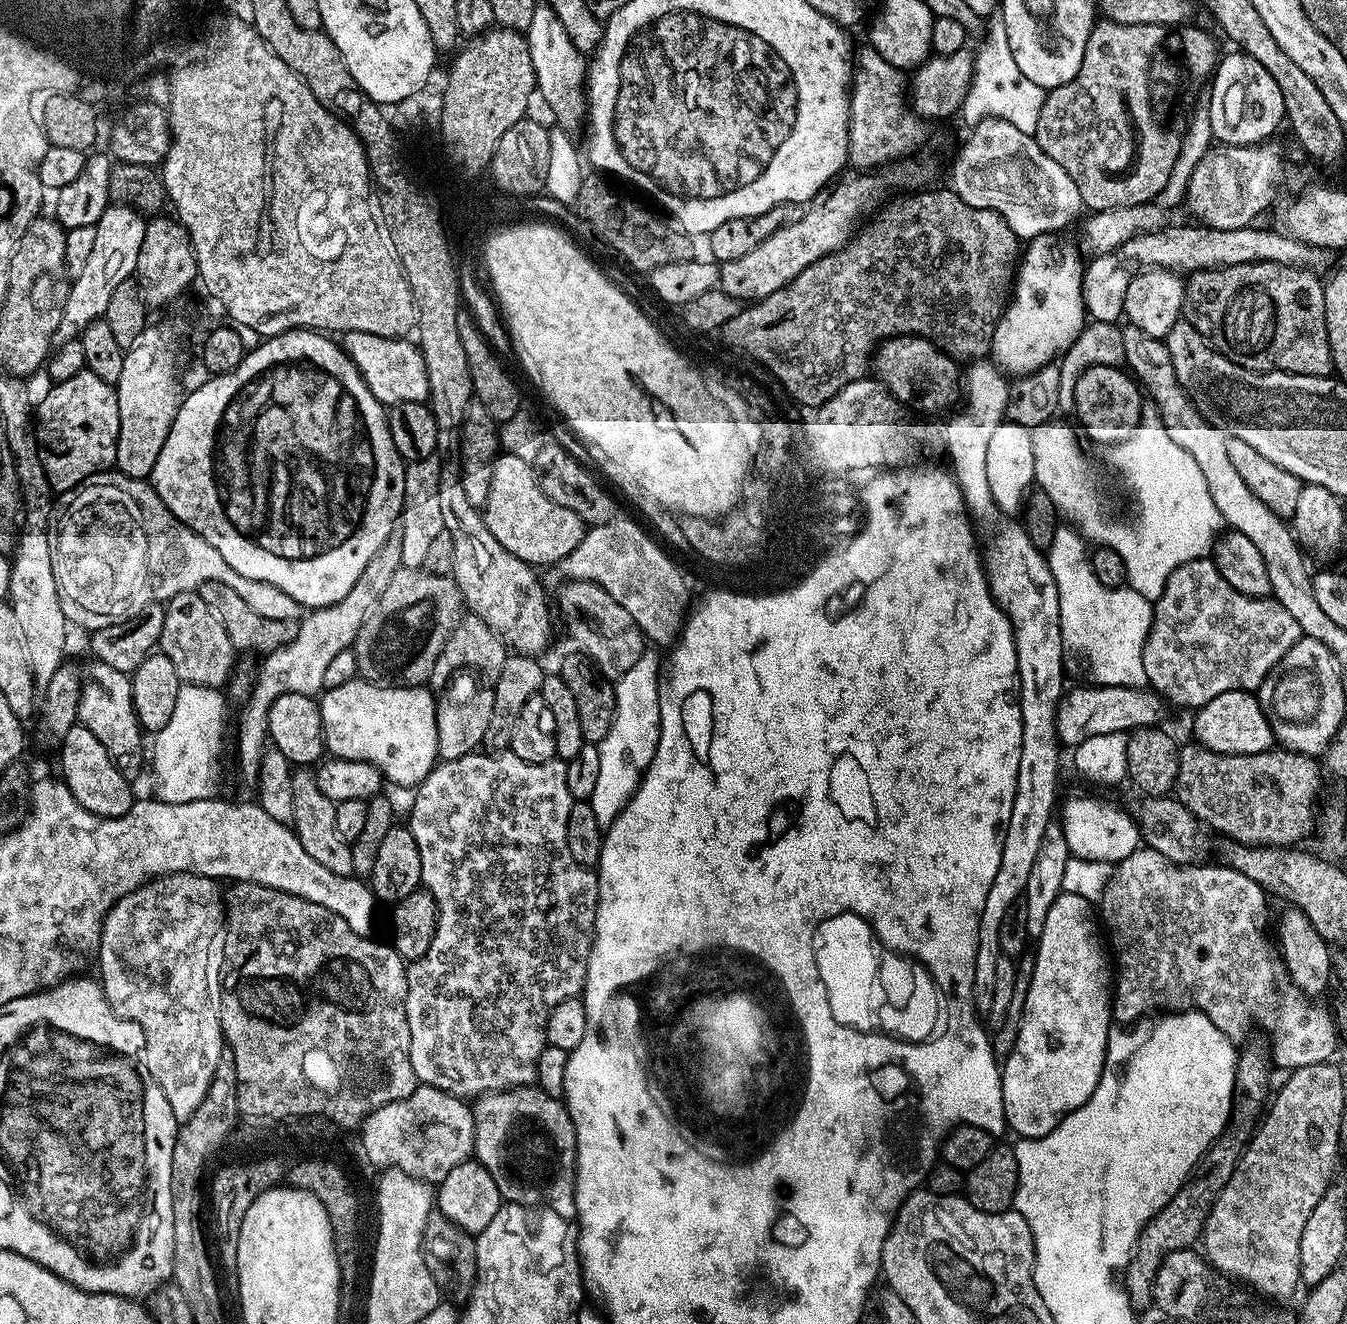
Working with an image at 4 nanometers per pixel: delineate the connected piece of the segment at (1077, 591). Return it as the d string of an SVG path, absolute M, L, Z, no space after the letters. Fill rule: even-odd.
M1057 525L1052 533L1049 548L1046 548L1046 557L1049 568L1053 572L1054 582L1057 583L1058 596L1061 606L1061 630L1064 639L1072 644L1088 659L1088 668L1097 685L1122 686L1123 688L1143 688L1148 684L1146 666L1142 662L1144 643L1148 632L1152 629L1153 601L1142 598L1135 590L1127 586L1109 586L1102 584L1092 568L1089 549L1079 531L1071 525Z

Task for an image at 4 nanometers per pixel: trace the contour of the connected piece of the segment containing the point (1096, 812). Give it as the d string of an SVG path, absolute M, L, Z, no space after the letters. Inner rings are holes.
M1076 796L1064 804L1062 817L1066 842L1073 857L1078 860L1097 860L1115 866L1134 854L1141 847L1140 826L1133 813L1108 800L1091 800L1088 796Z

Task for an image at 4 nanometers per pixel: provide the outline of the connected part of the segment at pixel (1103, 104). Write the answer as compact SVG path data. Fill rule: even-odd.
M1097 19L1090 30L1078 74L1047 93L1035 138L1040 149L1074 178L1085 209L1105 212L1147 204L1155 201L1166 182L1170 182L1190 117L1197 107L1200 87L1209 83L1218 63L1215 38L1200 28L1188 27L1169 30L1163 24L1119 24Z

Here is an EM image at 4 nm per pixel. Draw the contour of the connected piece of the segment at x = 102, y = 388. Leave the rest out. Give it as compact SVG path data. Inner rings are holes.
M92 371L79 372L74 378L53 383L51 387L38 400L34 412L34 435L42 449L48 487L55 491L57 488L57 493L63 494L82 484L88 476L115 465L120 415L115 387Z

